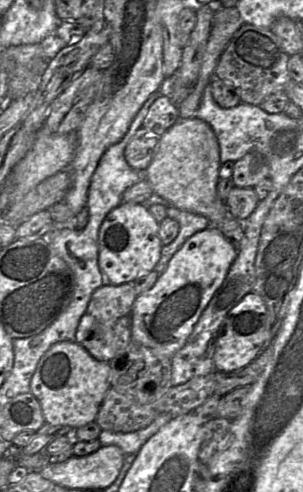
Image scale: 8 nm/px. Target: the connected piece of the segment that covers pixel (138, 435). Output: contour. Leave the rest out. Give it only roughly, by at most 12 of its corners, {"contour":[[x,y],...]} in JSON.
{"contour":[[163,413],[147,427],[123,433],[101,430],[102,446],[116,445],[125,455],[142,445],[172,418]]}

